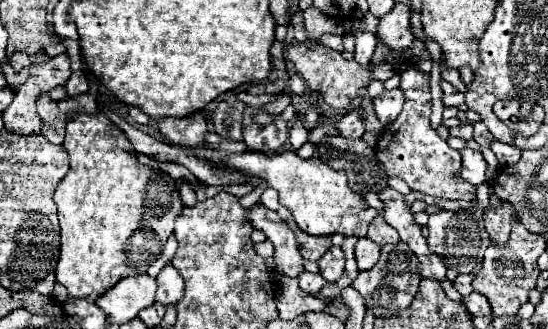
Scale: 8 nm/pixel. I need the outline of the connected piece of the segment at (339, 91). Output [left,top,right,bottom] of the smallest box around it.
[287,39,405,109]

